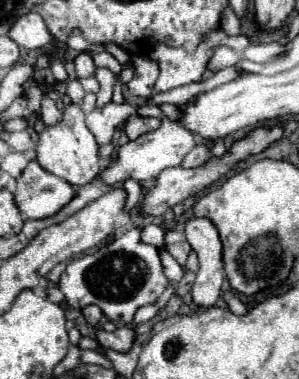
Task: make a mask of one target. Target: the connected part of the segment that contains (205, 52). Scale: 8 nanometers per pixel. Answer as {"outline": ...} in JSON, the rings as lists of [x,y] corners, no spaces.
{"outline":[[[212,30],[202,44],[196,48],[194,54],[188,54],[182,48],[168,48],[164,44],[156,44],[150,52],[150,58],[160,66],[160,76],[156,80],[154,90],[156,92],[168,92],[176,86],[192,84],[202,78],[202,72],[206,70],[206,62],[212,56],[214,48],[218,46],[232,46],[234,50],[244,50],[250,40],[248,38],[230,38],[224,34],[224,30]]]}

